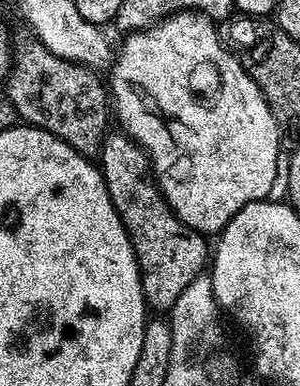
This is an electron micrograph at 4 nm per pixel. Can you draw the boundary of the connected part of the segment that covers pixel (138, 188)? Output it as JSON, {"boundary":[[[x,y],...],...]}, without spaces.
{"boundary":[[[107,133],[102,139],[96,162],[108,188],[108,196],[112,196],[112,204],[130,237],[147,307],[156,306],[160,309],[157,311],[162,312],[173,306],[192,280],[203,277],[212,258],[212,246],[207,235],[193,230],[176,216],[158,186],[149,154],[129,134],[117,133]]]}

